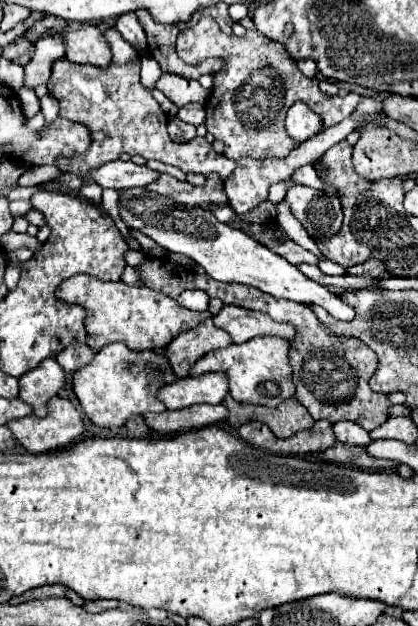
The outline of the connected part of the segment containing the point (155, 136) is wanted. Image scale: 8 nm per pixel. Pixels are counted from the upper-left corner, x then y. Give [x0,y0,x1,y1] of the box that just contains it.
[47,27,235,201]

